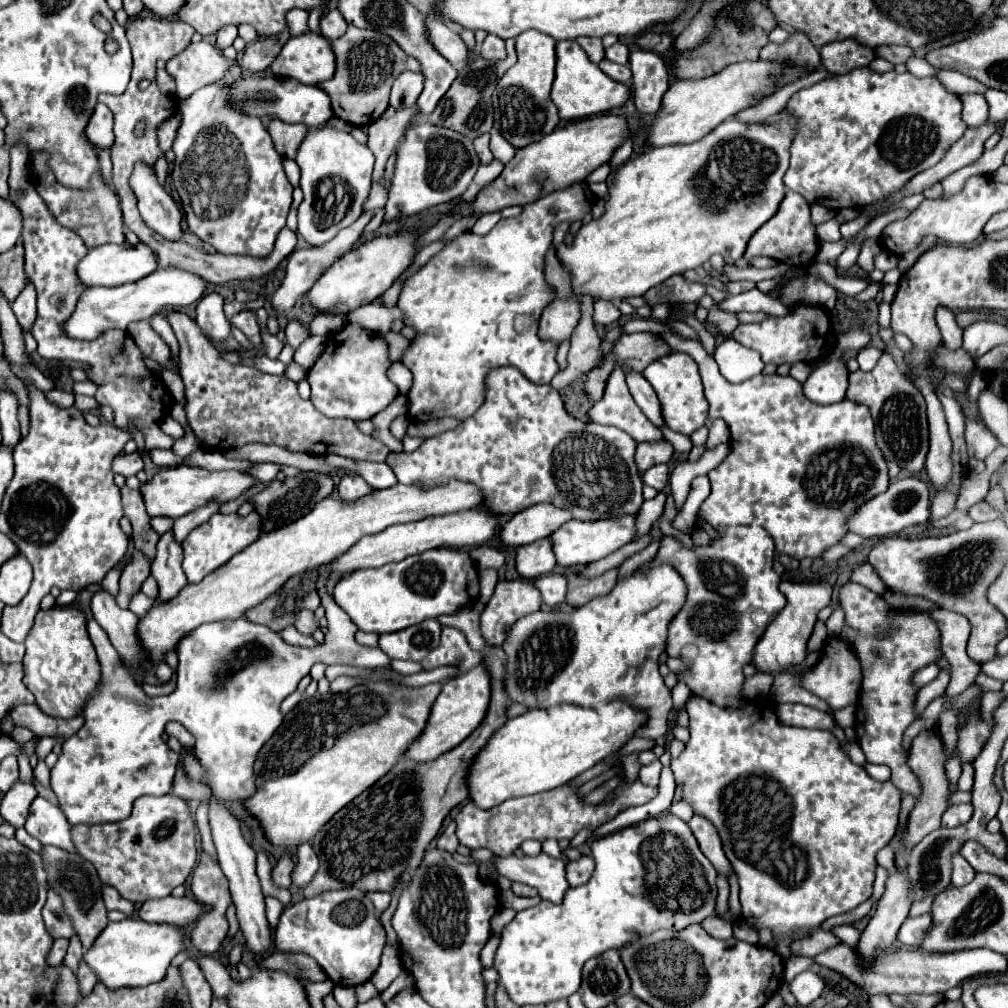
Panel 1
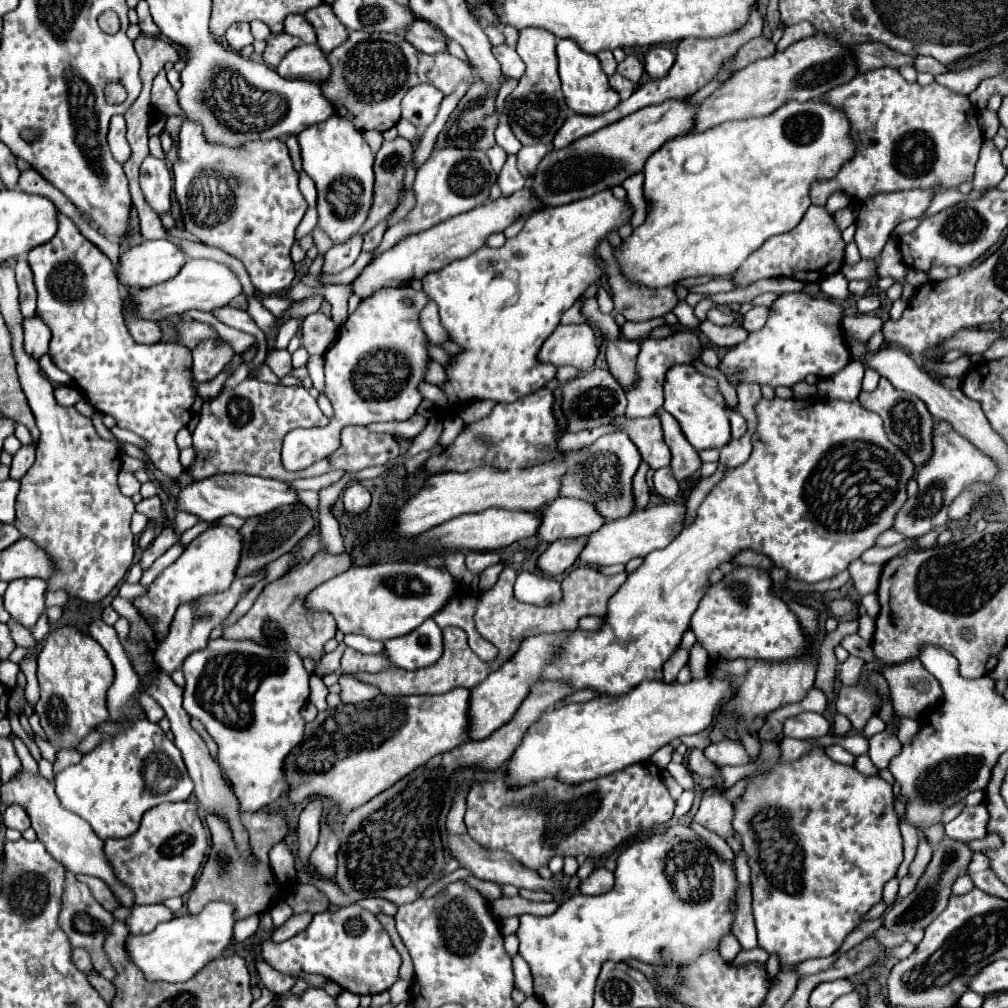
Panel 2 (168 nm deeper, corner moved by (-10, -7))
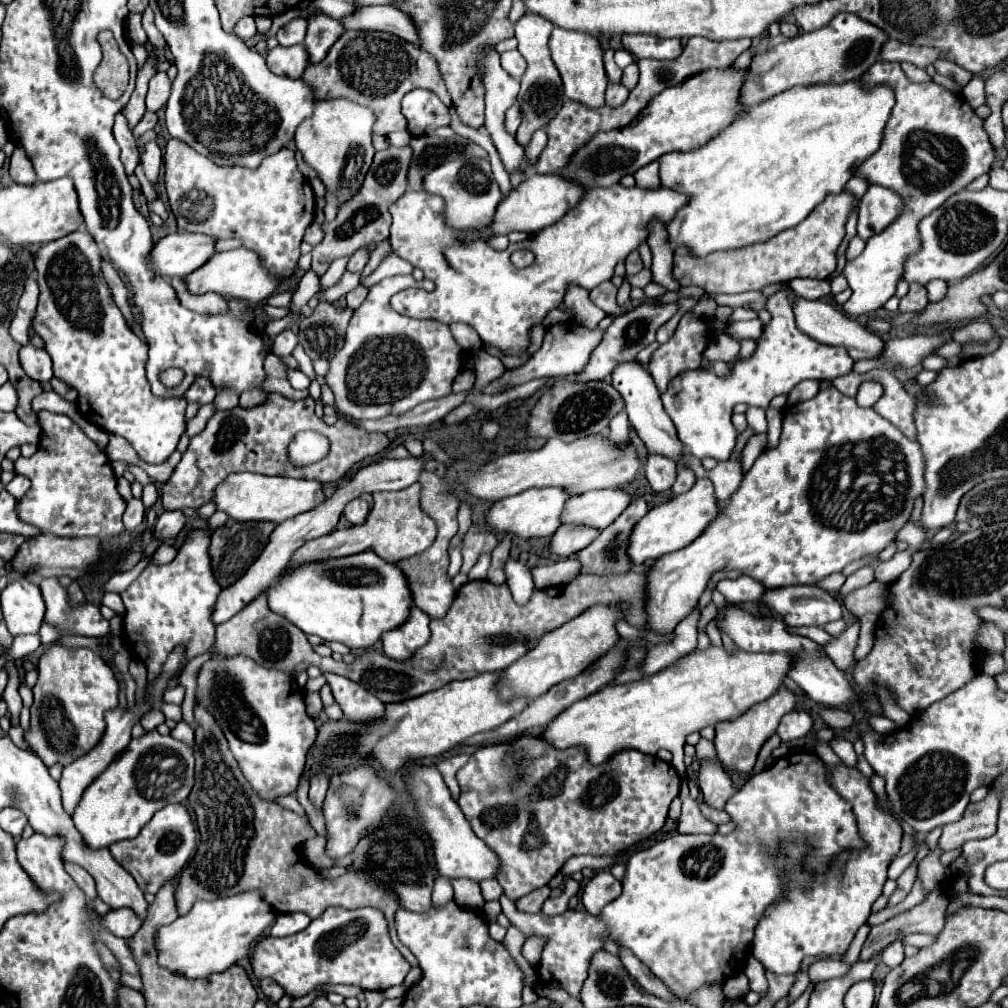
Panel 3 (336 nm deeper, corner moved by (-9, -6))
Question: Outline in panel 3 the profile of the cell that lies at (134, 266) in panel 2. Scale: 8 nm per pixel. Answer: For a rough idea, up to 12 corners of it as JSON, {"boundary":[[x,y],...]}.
{"boundary":[[175,232],[149,262],[161,276],[185,276],[215,254],[215,236]]}

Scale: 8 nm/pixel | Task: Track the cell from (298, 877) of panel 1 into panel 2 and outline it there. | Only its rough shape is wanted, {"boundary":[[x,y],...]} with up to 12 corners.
{"boundary":[[324,823],[310,863],[322,879],[334,879],[338,837]]}

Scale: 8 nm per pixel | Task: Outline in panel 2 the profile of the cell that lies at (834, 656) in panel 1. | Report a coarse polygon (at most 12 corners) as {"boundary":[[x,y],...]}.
{"boundary":[[836,713],[834,735],[846,735],[852,723],[846,715]]}

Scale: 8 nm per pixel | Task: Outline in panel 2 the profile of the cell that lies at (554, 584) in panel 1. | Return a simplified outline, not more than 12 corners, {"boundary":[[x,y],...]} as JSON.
{"boundary":[[524,571],[514,595],[532,605],[562,601],[556,579]]}

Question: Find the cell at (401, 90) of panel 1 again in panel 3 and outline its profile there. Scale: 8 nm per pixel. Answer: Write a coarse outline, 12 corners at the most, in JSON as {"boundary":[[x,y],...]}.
{"boundary":[[411,90],[403,116],[413,136],[451,124],[449,108],[431,90]]}

